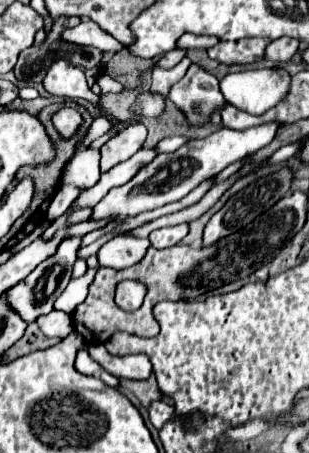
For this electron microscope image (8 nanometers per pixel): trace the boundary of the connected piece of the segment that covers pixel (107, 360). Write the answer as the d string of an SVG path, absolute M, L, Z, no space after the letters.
M87 345L89 355L111 375L125 379L147 379L151 375L151 361L145 355L125 355L115 357L107 353L105 345Z

